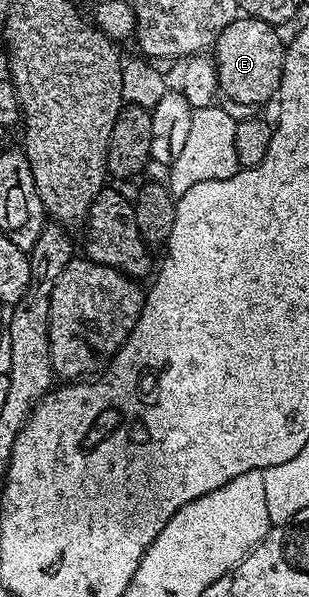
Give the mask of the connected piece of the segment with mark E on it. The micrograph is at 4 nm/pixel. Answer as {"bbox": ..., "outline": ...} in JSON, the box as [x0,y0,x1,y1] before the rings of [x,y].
{"bbox":[212,17,287,107],"outline":[[[237,17],[219,35],[212,46],[212,60],[218,71],[218,90],[234,103],[254,107],[266,103],[278,94],[284,73],[287,44],[278,36],[279,28],[259,19]]]}

